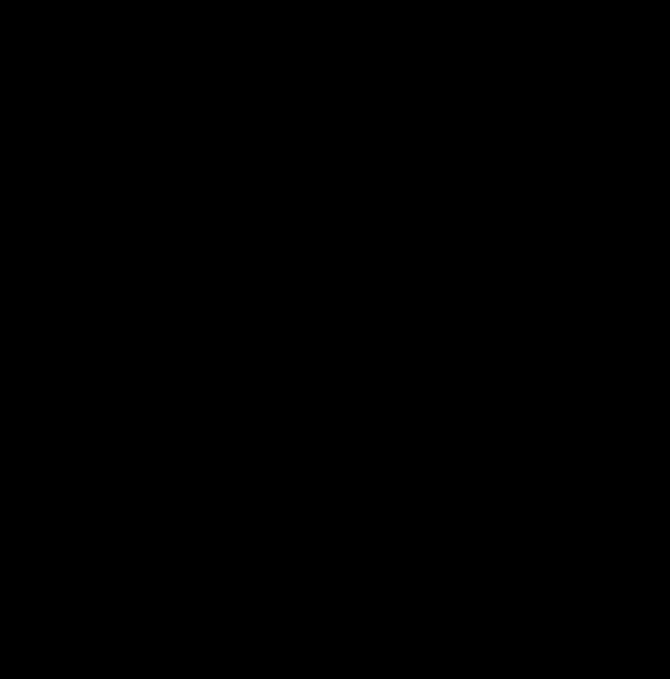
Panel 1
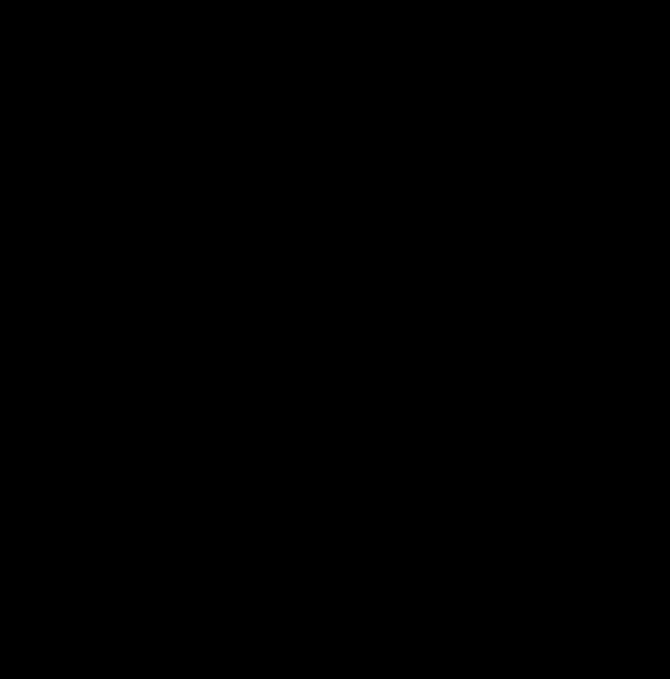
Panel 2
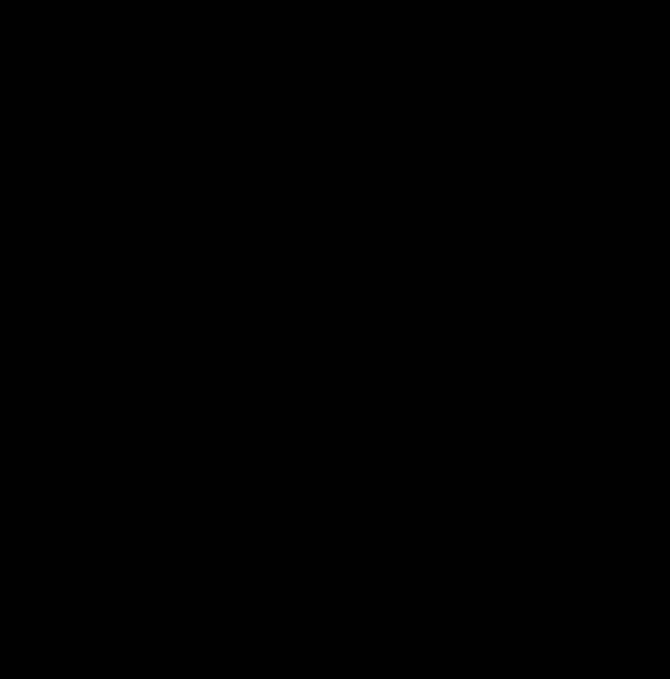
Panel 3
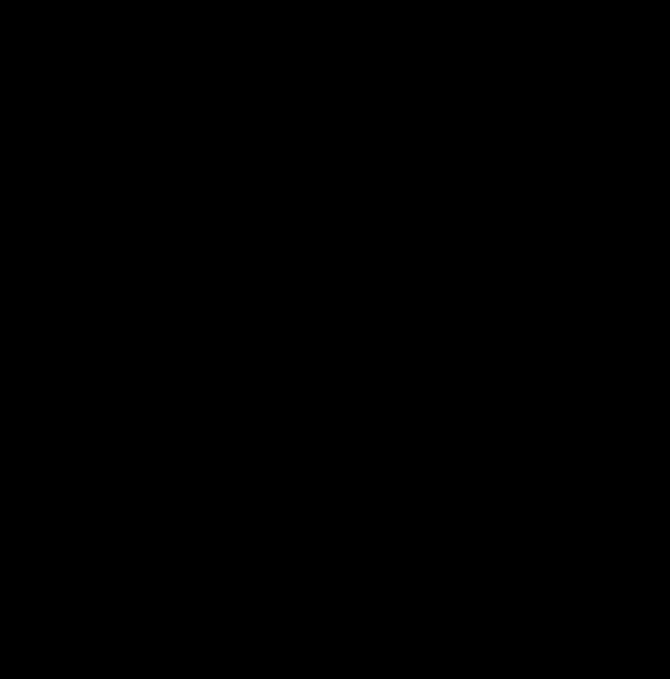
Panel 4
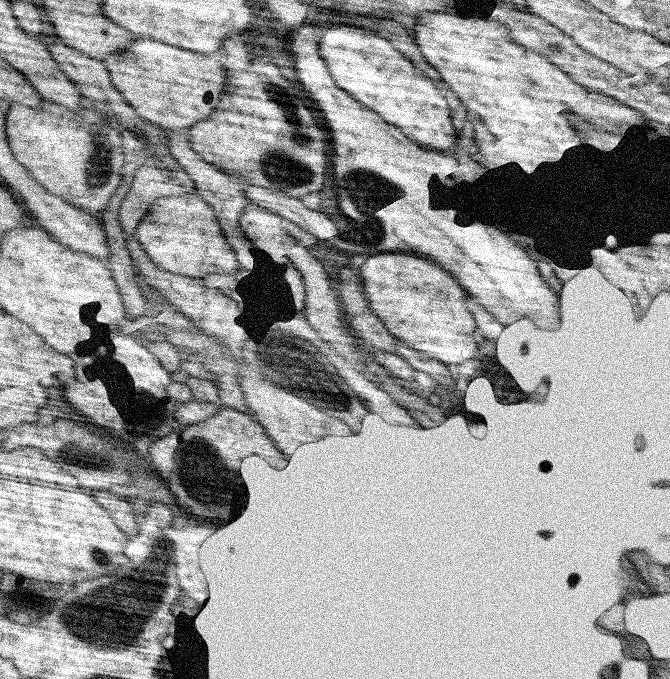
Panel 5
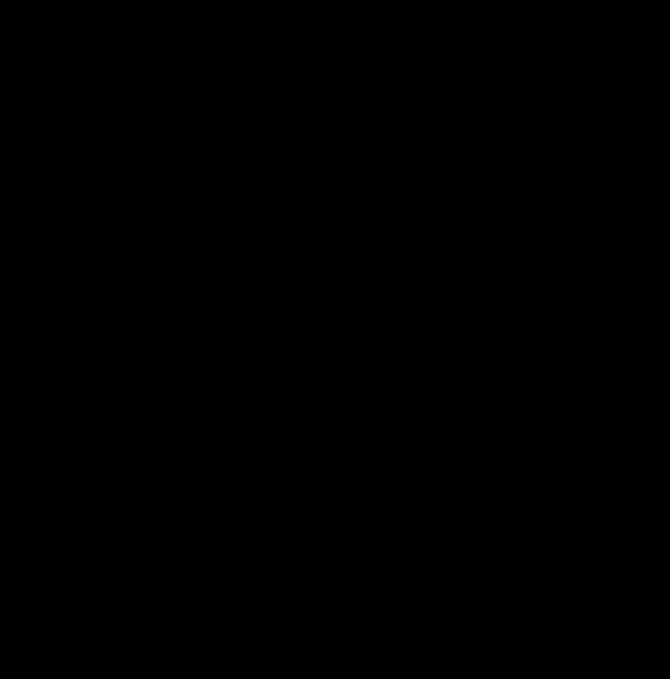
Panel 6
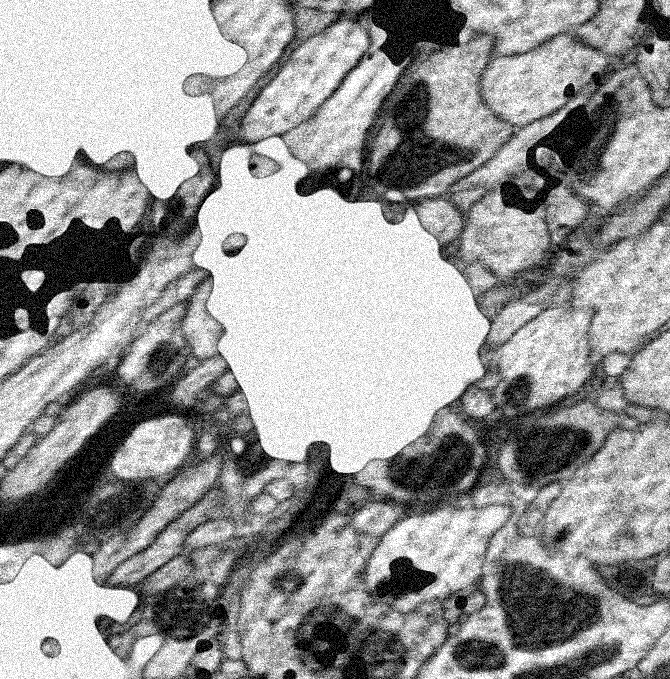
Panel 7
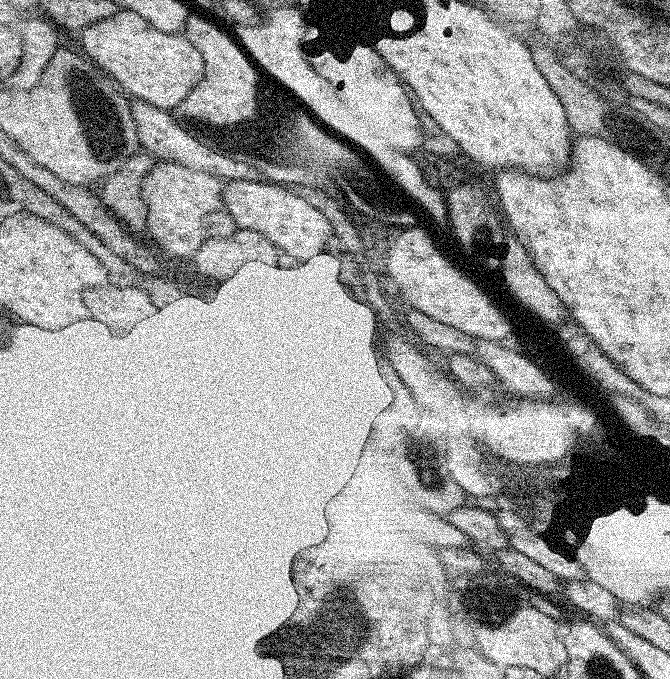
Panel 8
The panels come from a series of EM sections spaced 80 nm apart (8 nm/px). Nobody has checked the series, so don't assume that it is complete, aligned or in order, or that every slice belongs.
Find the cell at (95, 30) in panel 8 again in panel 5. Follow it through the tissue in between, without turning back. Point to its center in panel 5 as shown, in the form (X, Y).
(171, 88)

